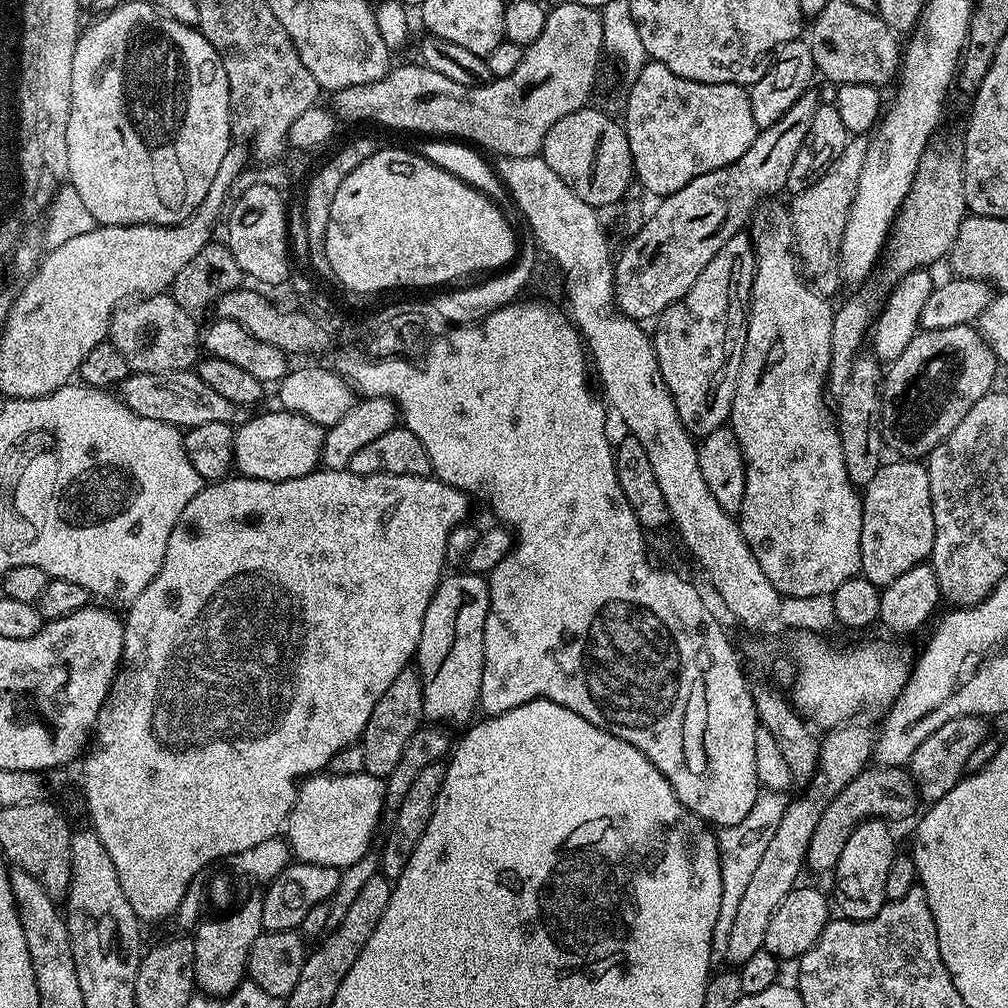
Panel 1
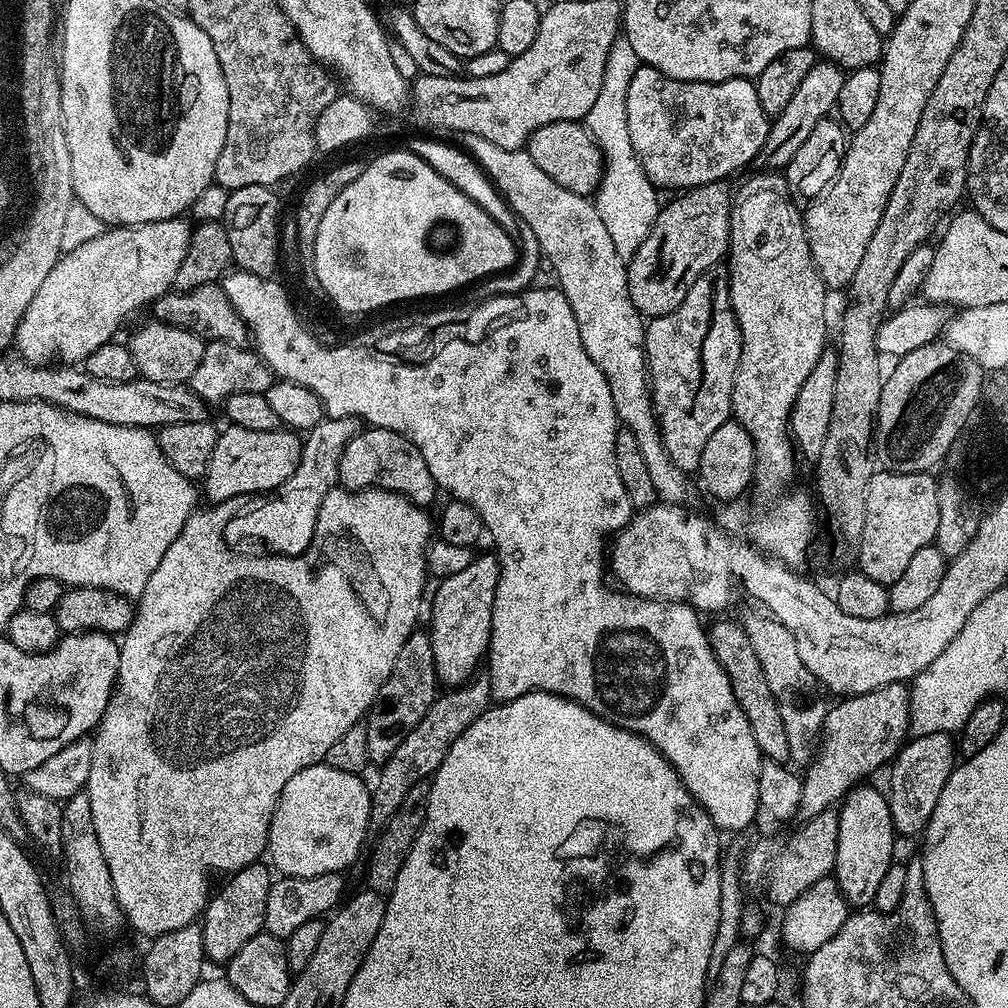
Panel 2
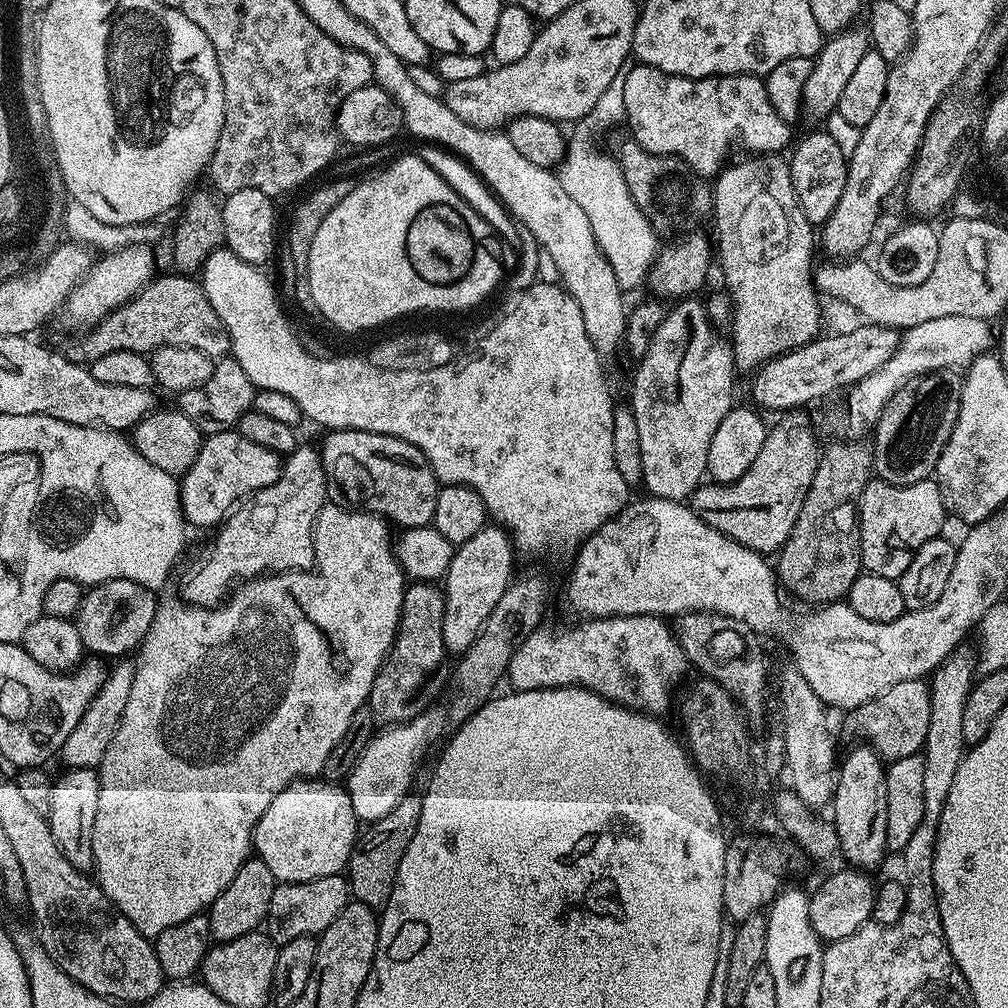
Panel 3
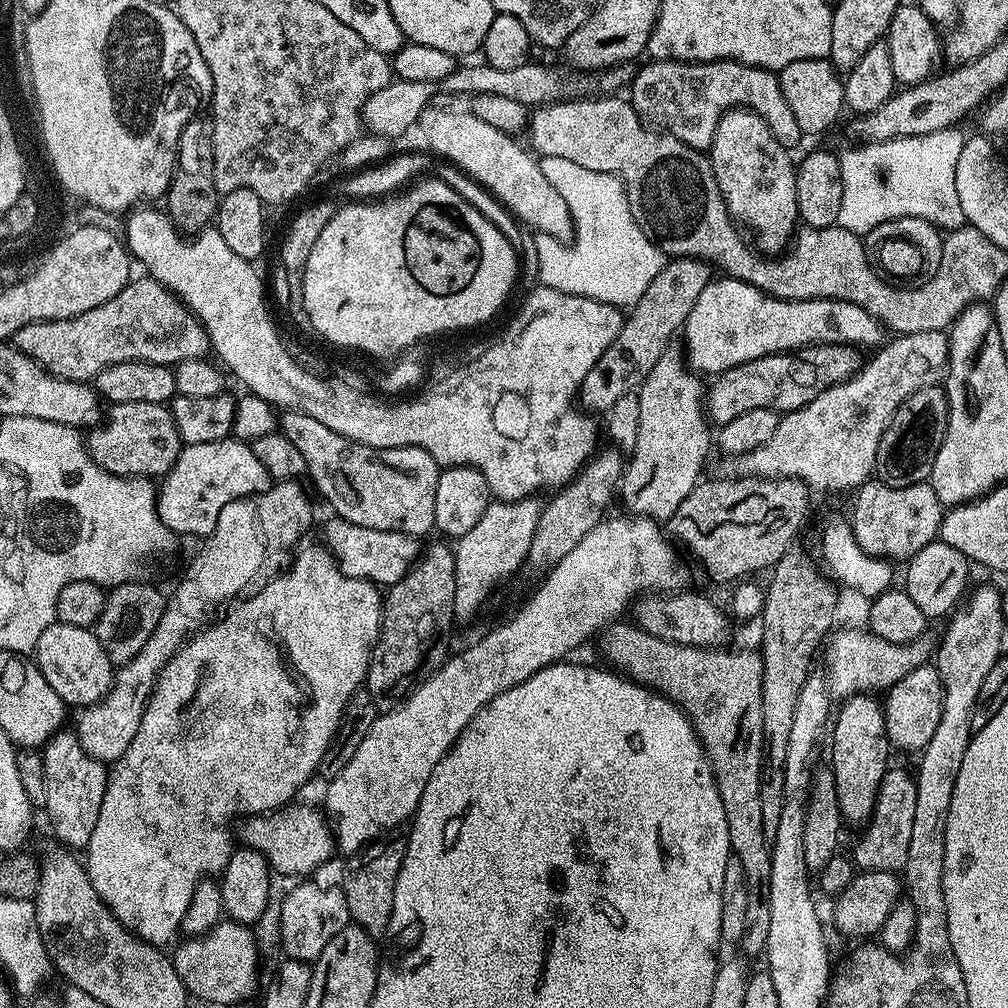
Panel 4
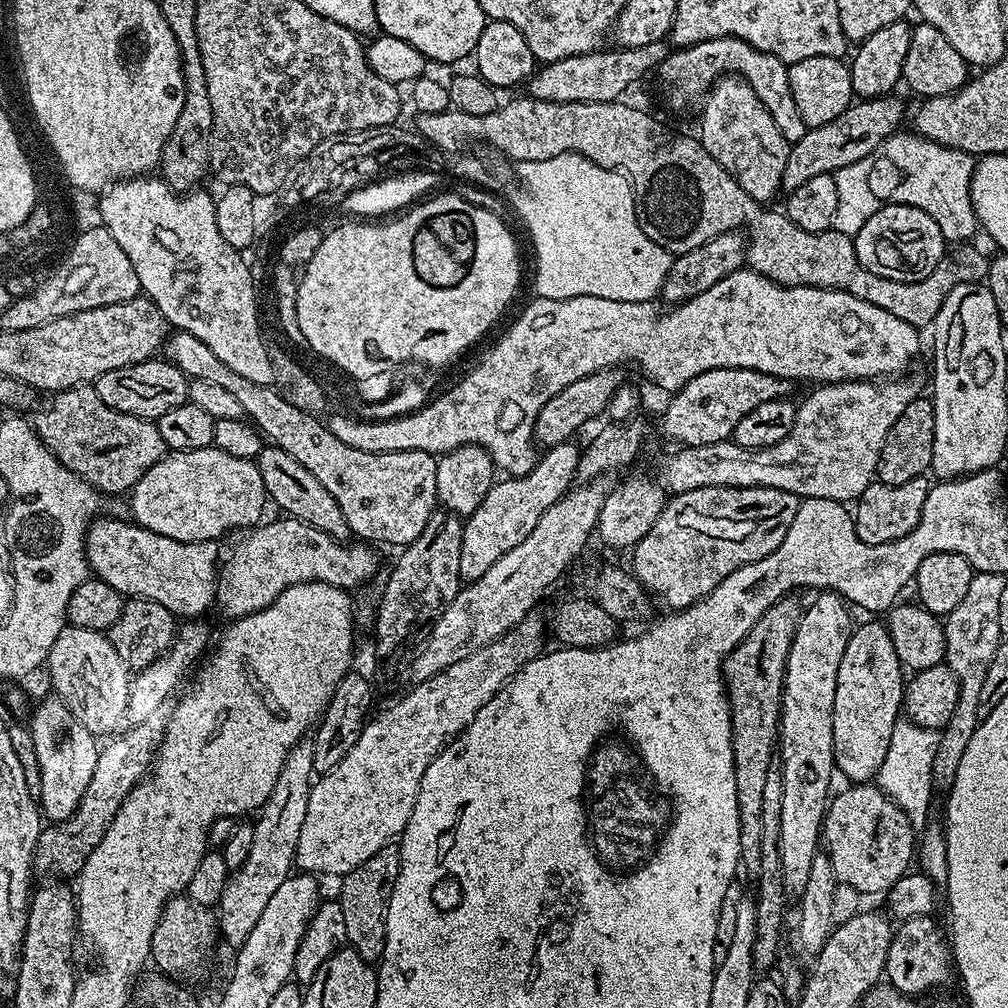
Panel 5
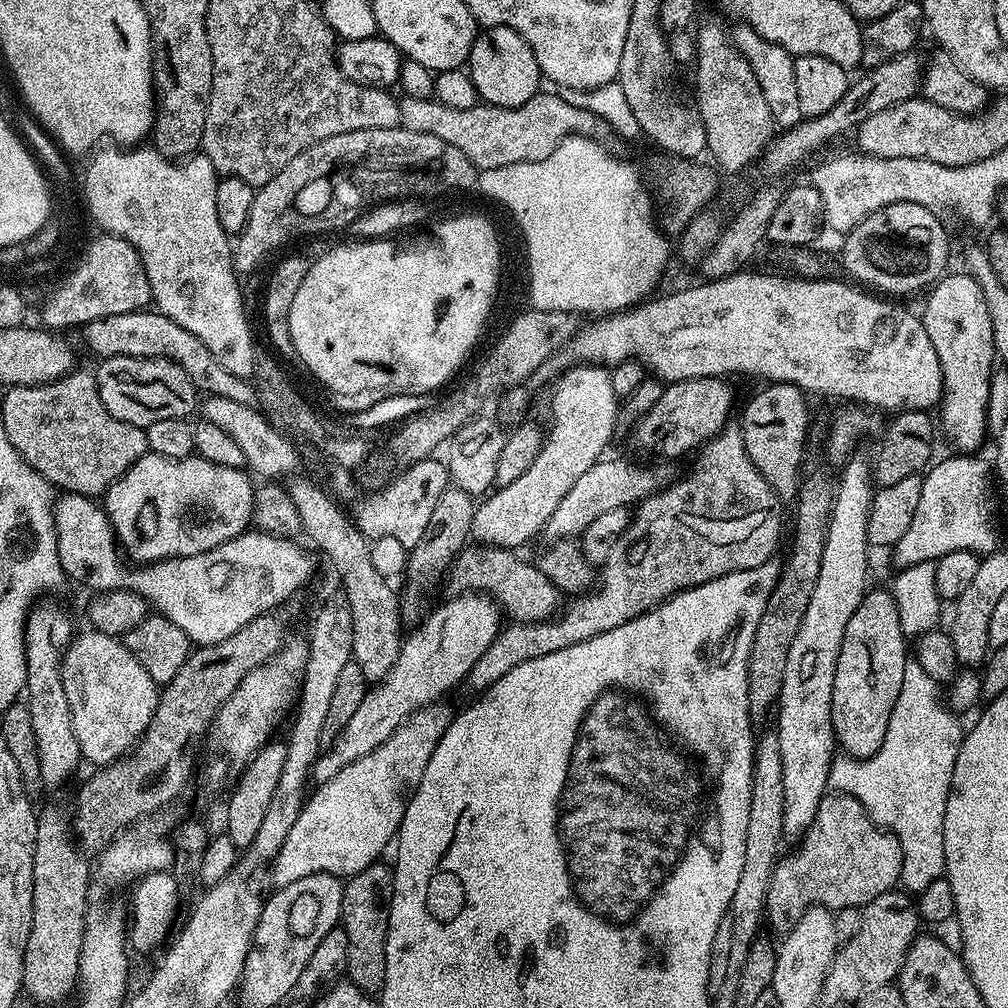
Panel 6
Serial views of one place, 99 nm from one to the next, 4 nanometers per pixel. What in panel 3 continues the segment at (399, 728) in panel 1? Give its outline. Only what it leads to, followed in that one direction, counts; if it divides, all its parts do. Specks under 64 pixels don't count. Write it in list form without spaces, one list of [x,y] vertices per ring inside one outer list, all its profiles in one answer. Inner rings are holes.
[[[412,582],[405,587],[396,640],[368,695],[366,707],[371,710],[377,725],[404,724],[431,705],[428,703],[432,700],[436,679],[444,668],[444,656],[449,655],[442,638],[443,613],[444,593],[435,583]]]

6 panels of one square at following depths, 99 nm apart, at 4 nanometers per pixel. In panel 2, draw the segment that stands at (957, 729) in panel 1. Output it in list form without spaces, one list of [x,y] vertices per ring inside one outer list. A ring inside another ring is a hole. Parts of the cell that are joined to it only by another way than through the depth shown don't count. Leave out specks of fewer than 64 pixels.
[[[941,730],[909,739],[896,753],[896,759],[891,761],[892,777],[888,780],[886,795],[890,806],[890,818],[901,837],[919,837],[928,824],[930,814],[934,814],[934,806],[938,806],[942,786],[946,786],[946,778],[950,778],[953,768],[958,763],[957,741],[948,736],[951,735]]]

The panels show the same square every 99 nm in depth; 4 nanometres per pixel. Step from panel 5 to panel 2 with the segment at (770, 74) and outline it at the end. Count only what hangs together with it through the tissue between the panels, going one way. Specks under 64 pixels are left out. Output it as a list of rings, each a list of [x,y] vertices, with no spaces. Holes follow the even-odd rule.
[[[642,66],[634,78],[630,78],[630,90],[626,94],[626,126],[630,130],[630,142],[634,142],[634,154],[638,154],[650,182],[660,190],[687,190],[727,181],[727,176],[734,175],[748,163],[751,165],[768,137],[770,117],[762,110],[758,90],[751,79],[723,80],[717,84],[675,80]]]

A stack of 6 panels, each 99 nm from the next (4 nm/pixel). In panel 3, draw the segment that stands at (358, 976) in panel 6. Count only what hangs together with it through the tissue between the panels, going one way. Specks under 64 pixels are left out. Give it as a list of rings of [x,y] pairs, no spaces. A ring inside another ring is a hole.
[[[409,794],[386,814],[386,818],[375,821],[368,833],[357,839],[352,849],[346,879],[351,899],[357,904],[365,904],[373,910],[383,909],[390,894],[396,888],[398,866],[402,862],[402,854],[406,854],[406,846],[410,846],[410,838],[414,838],[414,830],[418,830],[418,818],[422,818],[422,799],[419,795]]]

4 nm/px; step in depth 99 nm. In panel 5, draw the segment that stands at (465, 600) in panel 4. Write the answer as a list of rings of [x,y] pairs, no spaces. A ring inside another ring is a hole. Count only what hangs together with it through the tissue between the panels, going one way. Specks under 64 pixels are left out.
[[[569,442],[549,448],[537,459],[534,470],[524,476],[504,478],[504,481],[501,479],[493,483],[490,494],[482,498],[482,506],[478,506],[478,510],[464,520],[460,575],[465,581],[480,578],[498,558],[525,541],[542,514],[573,487],[581,453],[581,449],[574,445]]]

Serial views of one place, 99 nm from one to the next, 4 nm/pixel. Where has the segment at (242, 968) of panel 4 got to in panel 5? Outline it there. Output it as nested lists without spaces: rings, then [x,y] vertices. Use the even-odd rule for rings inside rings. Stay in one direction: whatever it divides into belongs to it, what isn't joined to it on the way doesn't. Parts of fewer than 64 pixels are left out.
[[[187,895],[173,896],[169,904],[162,910],[162,918],[158,918],[158,926],[154,928],[152,939],[151,963],[156,963],[161,973],[168,978],[198,979],[203,974],[212,956],[212,946],[218,942],[218,928],[207,907],[195,904]]]

